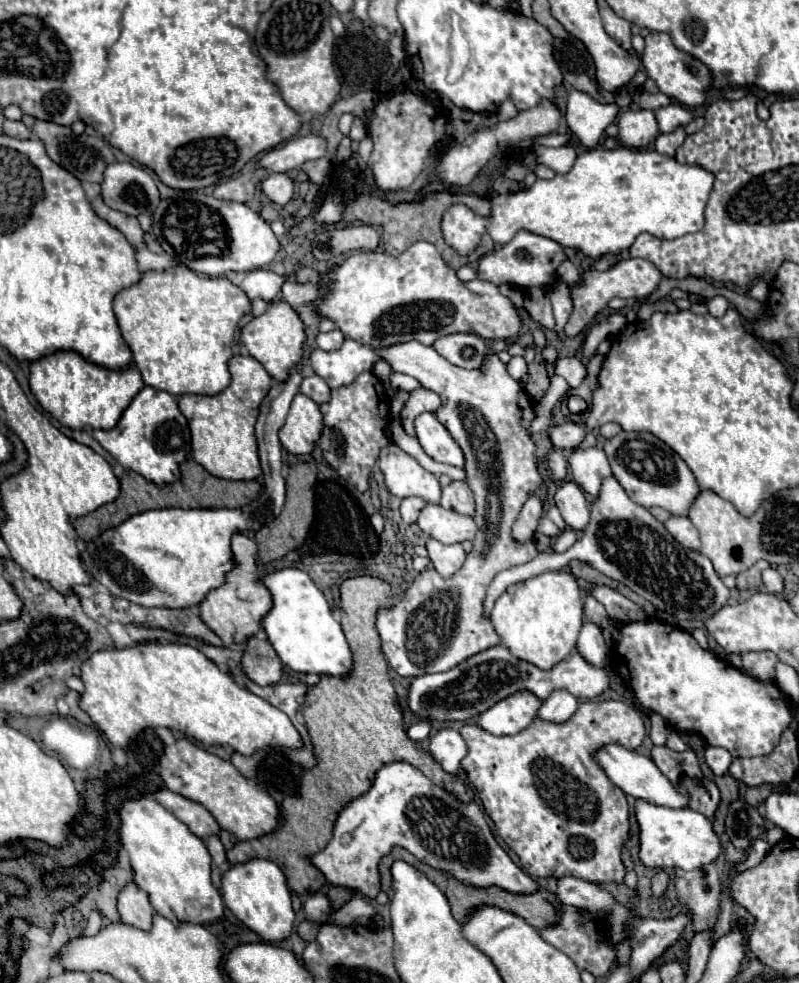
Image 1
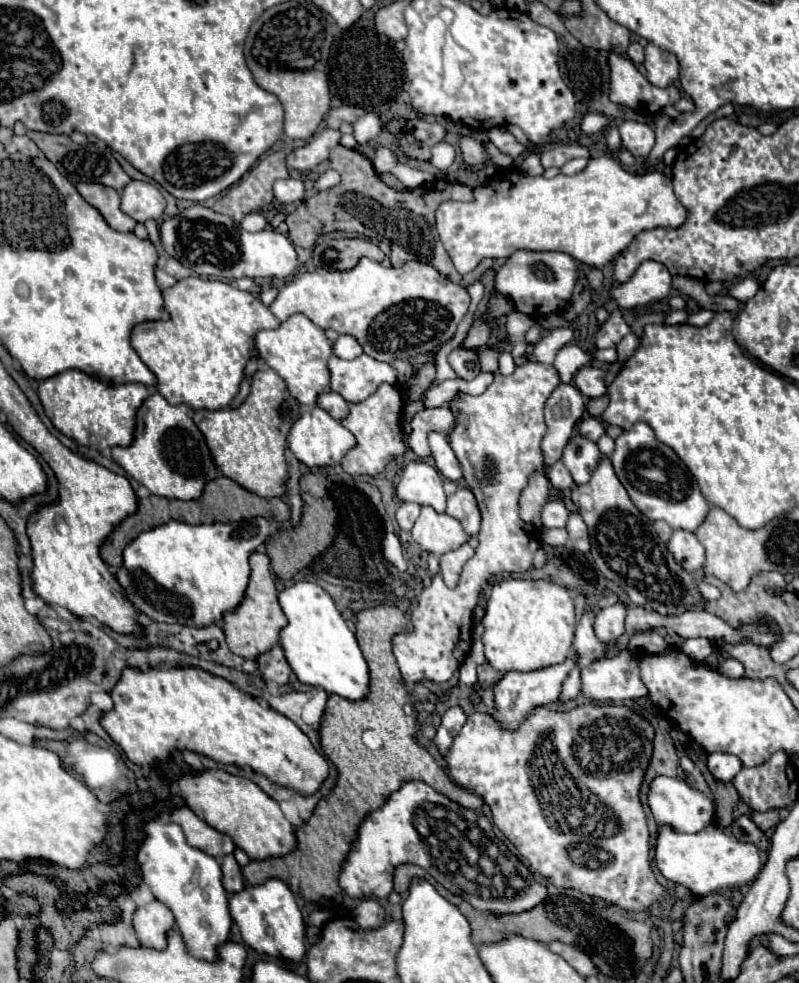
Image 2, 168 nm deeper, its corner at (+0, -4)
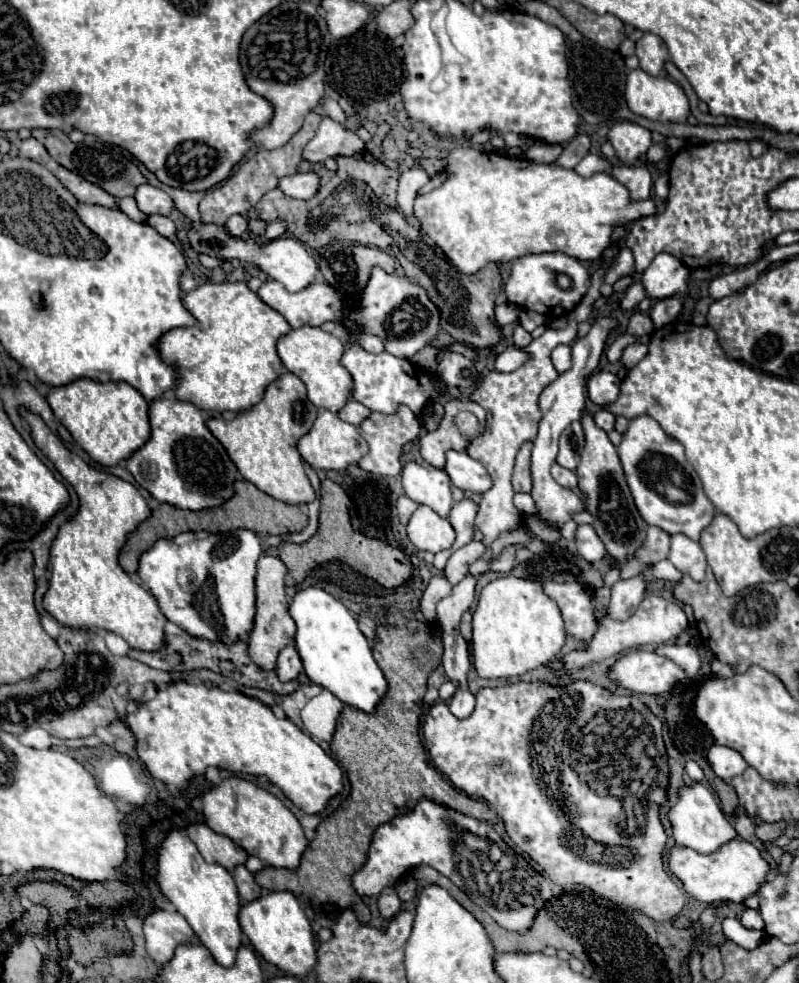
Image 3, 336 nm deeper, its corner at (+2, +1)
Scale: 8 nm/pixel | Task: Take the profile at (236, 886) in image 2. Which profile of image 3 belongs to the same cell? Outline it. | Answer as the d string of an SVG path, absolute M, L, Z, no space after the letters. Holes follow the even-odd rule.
M239 865L233 871L233 877L235 877L235 883L237 883L237 889L239 889L243 903L249 903L249 901L255 901L257 897L261 897L259 887L255 883L255 877L245 869L245 865Z

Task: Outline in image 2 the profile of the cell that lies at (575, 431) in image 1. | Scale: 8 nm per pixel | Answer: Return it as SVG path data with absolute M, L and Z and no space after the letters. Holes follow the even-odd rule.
M585 416L577 426L577 434L591 442L597 442L603 436L603 432L605 432L603 422L599 418L591 418L591 416Z

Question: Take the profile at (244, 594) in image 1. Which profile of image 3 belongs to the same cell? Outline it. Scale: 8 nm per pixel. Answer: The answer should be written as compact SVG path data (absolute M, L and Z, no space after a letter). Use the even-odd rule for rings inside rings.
M263 555L257 563L257 615L255 615L255 627L249 635L249 657L253 657L253 663L257 663L265 671L275 671L279 651L293 643L295 639L295 621L289 615L289 601L285 593L285 575L287 567L279 557Z

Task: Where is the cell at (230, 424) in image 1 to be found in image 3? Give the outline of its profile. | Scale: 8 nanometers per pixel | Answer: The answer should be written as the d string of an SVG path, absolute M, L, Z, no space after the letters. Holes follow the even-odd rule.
M285 371L281 379L269 385L259 405L239 413L233 421L207 419L207 425L221 445L225 445L231 461L247 481L279 501L299 505L315 499L315 489L309 483L303 457L297 449L297 441L311 431L315 419L317 407L307 399L305 383L297 375Z

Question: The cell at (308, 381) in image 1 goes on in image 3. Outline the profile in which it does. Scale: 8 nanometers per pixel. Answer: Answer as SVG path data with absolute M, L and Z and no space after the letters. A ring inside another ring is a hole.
M349 399L349 403L345 405L345 409L341 409L337 415L339 415L343 421L351 423L351 425L361 425L361 423L371 415L371 411L369 411L365 405L361 405L359 401Z

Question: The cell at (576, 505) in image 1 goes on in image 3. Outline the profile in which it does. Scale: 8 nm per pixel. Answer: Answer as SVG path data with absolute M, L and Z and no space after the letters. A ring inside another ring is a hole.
M579 525L575 547L577 547L577 553L581 557L585 557L589 563L601 561L605 557L605 553L607 553L603 541L597 537L597 533L595 533L595 529L591 525Z

